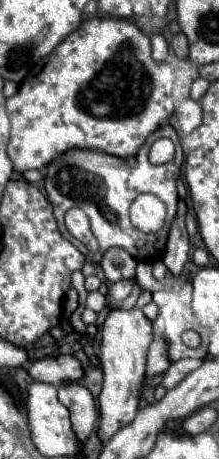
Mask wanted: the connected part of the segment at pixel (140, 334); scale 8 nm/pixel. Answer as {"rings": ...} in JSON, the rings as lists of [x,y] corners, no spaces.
{"rings":[[[113,308],[107,312],[107,318],[101,328],[101,368],[103,368],[103,390],[99,394],[101,420],[99,420],[99,438],[107,442],[119,428],[129,424],[137,414],[139,388],[145,378],[145,358],[149,344],[153,340],[151,320],[137,308]]]}

